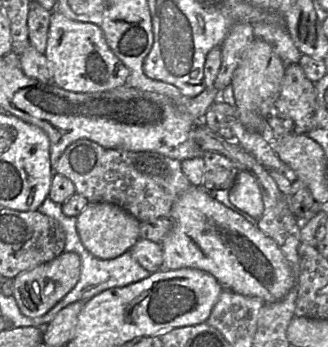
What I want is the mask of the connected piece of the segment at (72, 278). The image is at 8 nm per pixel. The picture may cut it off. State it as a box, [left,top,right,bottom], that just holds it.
[13,252,80,318]

